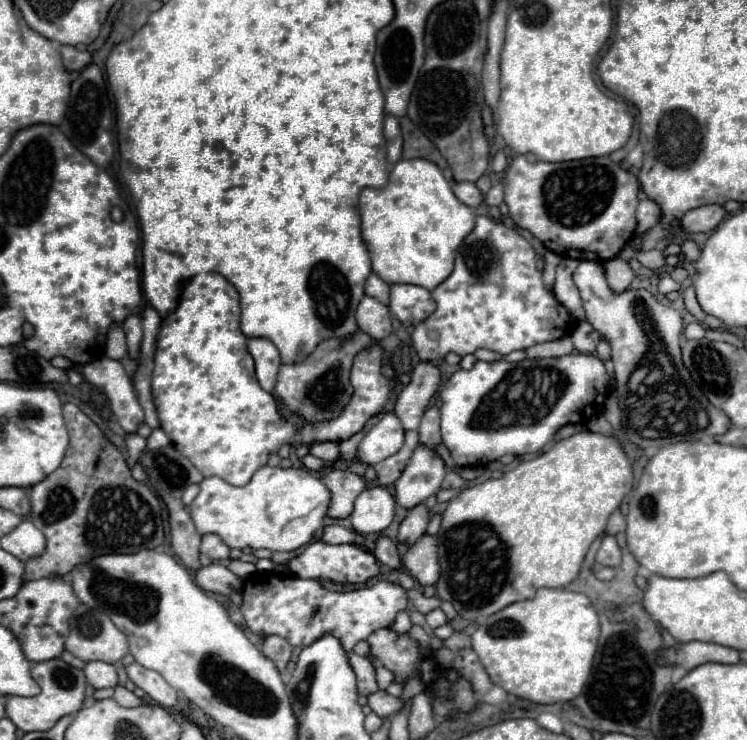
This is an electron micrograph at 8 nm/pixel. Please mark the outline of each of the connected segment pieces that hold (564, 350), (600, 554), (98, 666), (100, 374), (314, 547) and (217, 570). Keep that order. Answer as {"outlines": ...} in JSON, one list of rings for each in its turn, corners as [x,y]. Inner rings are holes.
{"outlines":[[[[569,337],[565,339],[557,339],[557,341],[547,341],[547,343],[537,343],[529,349],[525,349],[527,357],[531,359],[543,359],[543,357],[561,357],[561,355],[569,355],[573,351],[573,343]]],[[[613,535],[603,537],[603,543],[601,543],[599,551],[597,551],[595,561],[597,561],[599,565],[607,565],[607,567],[619,567],[619,563],[621,563],[621,549],[619,549],[617,539],[615,539]]],[[[89,661],[83,671],[85,671],[85,677],[87,677],[87,683],[93,685],[95,689],[117,685],[117,671],[115,671],[115,665],[111,665],[111,663]]],[[[99,357],[83,367],[83,377],[87,383],[105,391],[119,425],[127,433],[137,433],[139,425],[143,423],[143,409],[137,401],[133,381],[125,373],[121,361],[115,361],[111,357]]],[[[313,541],[309,543],[303,553],[293,557],[287,567],[293,575],[303,579],[321,579],[321,581],[341,581],[341,583],[365,583],[367,579],[375,577],[379,573],[379,565],[373,557],[373,553],[361,551],[355,545],[329,545],[325,541]]],[[[211,563],[205,565],[201,569],[197,569],[195,573],[195,583],[211,593],[221,593],[221,595],[229,595],[231,591],[241,591],[243,579],[237,577],[235,573],[231,573],[229,569],[225,569],[225,565],[221,563]]]]}

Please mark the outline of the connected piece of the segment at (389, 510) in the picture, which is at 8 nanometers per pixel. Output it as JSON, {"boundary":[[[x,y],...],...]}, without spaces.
{"boundary":[[[385,487],[365,489],[355,499],[351,523],[357,533],[381,533],[389,527],[395,515],[395,497]]]}

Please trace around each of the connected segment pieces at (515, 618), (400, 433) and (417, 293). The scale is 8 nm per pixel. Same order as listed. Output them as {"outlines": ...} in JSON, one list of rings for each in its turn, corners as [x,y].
{"outlines":[[[[539,589],[533,599],[513,603],[487,617],[473,633],[471,643],[495,685],[533,703],[557,703],[575,699],[587,683],[599,631],[599,617],[587,595]]],[[[385,413],[383,419],[371,427],[359,445],[359,459],[367,465],[375,465],[389,455],[395,455],[405,441],[405,431],[395,413]]],[[[391,285],[391,313],[403,325],[417,325],[435,311],[435,301],[425,287],[419,285]]]]}

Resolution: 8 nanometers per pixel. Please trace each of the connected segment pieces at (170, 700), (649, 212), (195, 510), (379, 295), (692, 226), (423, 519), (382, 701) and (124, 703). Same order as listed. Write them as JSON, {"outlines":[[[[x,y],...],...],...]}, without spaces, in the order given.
{"outlines":[[[[131,663],[125,667],[127,671],[127,677],[139,687],[143,689],[151,701],[155,701],[157,705],[161,707],[175,707],[177,705],[177,697],[179,693],[157,673],[157,671],[151,671],[151,669],[145,669],[141,667],[139,663]]],[[[651,199],[641,201],[637,205],[637,231],[635,233],[639,233],[639,235],[647,233],[655,223],[659,223],[659,219],[661,219],[659,205]]],[[[265,465],[243,487],[233,487],[219,477],[203,479],[199,483],[199,487],[201,487],[201,491],[195,497],[195,501],[191,503],[191,517],[193,517],[197,531],[201,535],[217,533],[229,547],[237,547],[237,549],[243,549],[243,547],[261,549],[261,547],[265,547],[271,551],[295,551],[295,549],[307,545],[313,539],[313,535],[319,529],[323,529],[329,499],[331,499],[327,485],[319,477],[315,477],[309,471],[301,471],[301,469],[293,469],[293,467],[281,469],[281,467]]],[[[371,273],[367,277],[367,281],[365,281],[365,293],[371,295],[371,297],[375,297],[375,299],[379,299],[381,303],[389,303],[389,285],[383,279],[379,279],[375,273]]],[[[703,205],[687,211],[679,219],[679,227],[685,233],[707,233],[707,231],[713,231],[725,219],[725,215],[727,213],[721,205]]],[[[421,503],[417,507],[413,507],[405,521],[399,525],[399,535],[397,535],[397,541],[403,543],[403,545],[413,545],[427,529],[427,523],[429,523],[429,511],[427,507]]],[[[377,691],[373,695],[369,695],[369,707],[379,715],[379,717],[393,717],[395,713],[401,711],[405,703],[397,697],[391,697],[385,691]]],[[[121,685],[115,687],[113,699],[115,699],[121,707],[139,707],[139,705],[143,705],[143,699],[139,699],[135,693],[131,693],[129,689],[125,689],[125,687],[121,687]]]]}

